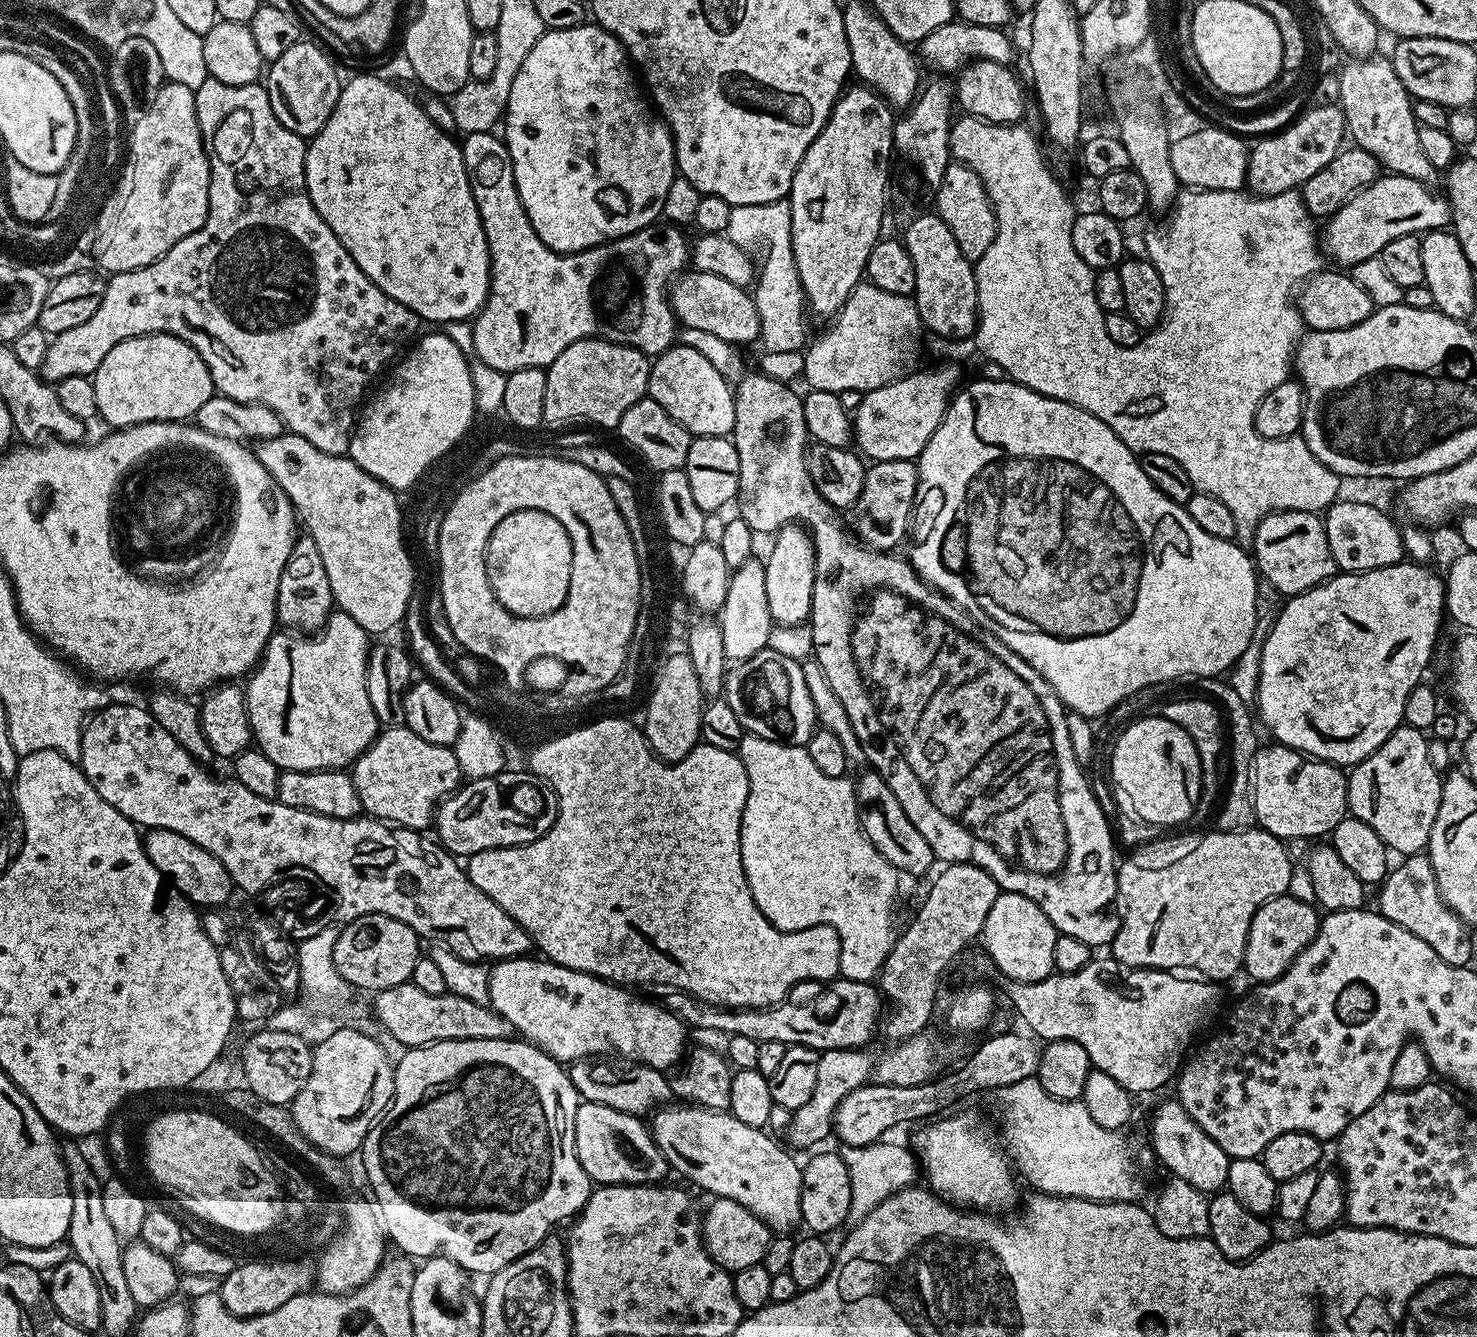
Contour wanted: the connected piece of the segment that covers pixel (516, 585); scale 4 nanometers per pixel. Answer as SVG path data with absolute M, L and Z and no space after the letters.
M526 510L524 514L510 516L500 524L494 534L490 546L490 560L486 560L486 572L490 584L488 590L494 592L494 604L512 620L548 620L550 616L564 610L570 604L570 594L574 586L574 570L576 570L576 548L574 538L566 524L548 510Z

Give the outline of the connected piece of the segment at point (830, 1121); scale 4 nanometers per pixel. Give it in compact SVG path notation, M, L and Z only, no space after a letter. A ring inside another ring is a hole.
M839 1048L820 1053L818 1083L814 1086L814 1098L810 1098L806 1106L793 1112L792 1121L786 1129L786 1137L788 1136L789 1140L787 1143L793 1149L812 1147L815 1149L820 1146L815 1144L820 1144L828 1135L829 1137L833 1135L836 1111L842 1105L842 1100L873 1079L874 1056L870 1053L871 1051L863 1048Z

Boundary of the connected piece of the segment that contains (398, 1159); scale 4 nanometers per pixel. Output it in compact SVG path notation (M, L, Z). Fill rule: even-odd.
M523 1038L451 1040L427 1044L424 1048L409 1048L406 1056L395 1063L394 1067L396 1081L392 1100L366 1134L362 1157L364 1156L364 1172L372 1187L371 1195L380 1213L387 1239L391 1243L393 1240L404 1251L401 1253L405 1257L445 1256L458 1262L458 1266L465 1268L469 1274L481 1272L481 1277L487 1278L510 1262L522 1258L522 1254L534 1250L555 1229L552 1228L555 1224L562 1223L567 1216L575 1217L584 1209L594 1181L588 1177L586 1170L582 1170L582 1162L578 1162L576 1153L574 1118L582 1101L561 1061L553 1060L543 1048L538 1048Z

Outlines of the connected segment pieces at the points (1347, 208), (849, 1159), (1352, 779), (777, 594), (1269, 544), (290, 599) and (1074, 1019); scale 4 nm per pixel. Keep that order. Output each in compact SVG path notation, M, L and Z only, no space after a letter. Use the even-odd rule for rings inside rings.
M1395 174L1377 176L1376 181L1355 192L1335 214L1323 221L1324 228L1322 224L1318 236L1323 255L1336 263L1333 265L1351 270L1358 262L1377 259L1394 238L1447 229L1452 223L1452 206L1443 191L1432 191L1436 190L1414 178Z
M877 1141L865 1147L846 1144L839 1147L840 1157L850 1172L850 1211L845 1224L847 1229L851 1230L861 1224L883 1200L913 1187L919 1181L916 1179L921 1179L922 1168L915 1151L909 1145L907 1148L904 1144L886 1143Z
M1409 726L1395 728L1361 764L1355 765L1348 776L1348 811L1356 819L1366 822L1378 838L1382 838L1384 847L1393 853L1400 852L1401 857L1423 853L1428 847L1430 830L1434 830L1434 818L1438 818L1440 805L1441 773L1430 766L1429 737L1423 731Z
M787 524L775 533L772 553L763 561L766 574L766 602L777 625L802 624L811 617L816 577L816 551L812 534L799 524Z
M1286 510L1264 516L1250 541L1250 552L1263 583L1269 584L1277 593L1281 592L1284 598L1317 588L1338 572L1334 554L1330 554L1330 542L1326 542L1324 521L1314 512Z
M307 534L297 535L290 550L290 558L286 558L282 578L278 582L277 621L285 629L295 630L300 634L315 634L324 627L333 608L330 578L326 574L326 565L322 563L322 554L318 554L318 542L314 542L314 538Z
M1094 958L1077 972L1061 972L1038 982L1013 983L1011 987L1008 1000L1012 1003L1013 1010L1020 1015L1021 1022L1026 1026L1024 1028L1033 1037L1044 1042L1078 1042L1078 1046L1083 1046L1086 1054L1090 1054L1090 1062L1095 1071L1110 1074L1114 1082L1120 1083L1126 1091L1133 1094L1156 1092L1168 1083L1169 1087L1177 1079L1193 1047L1192 1039L1215 1018L1216 1011L1224 1000L1220 993L1221 985L1207 978L1193 978L1188 974L1158 968L1130 968L1125 971L1111 958Z

